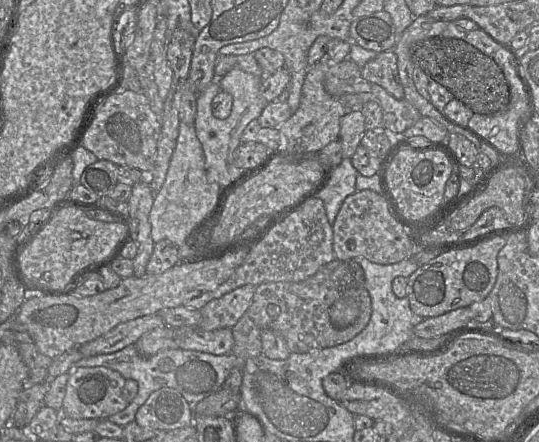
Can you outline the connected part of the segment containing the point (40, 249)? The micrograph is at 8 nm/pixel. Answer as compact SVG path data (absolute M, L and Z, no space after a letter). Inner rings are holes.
M64 207L20 254L23 279L28 284L64 290L82 270L105 261L124 234L124 225L105 212Z

